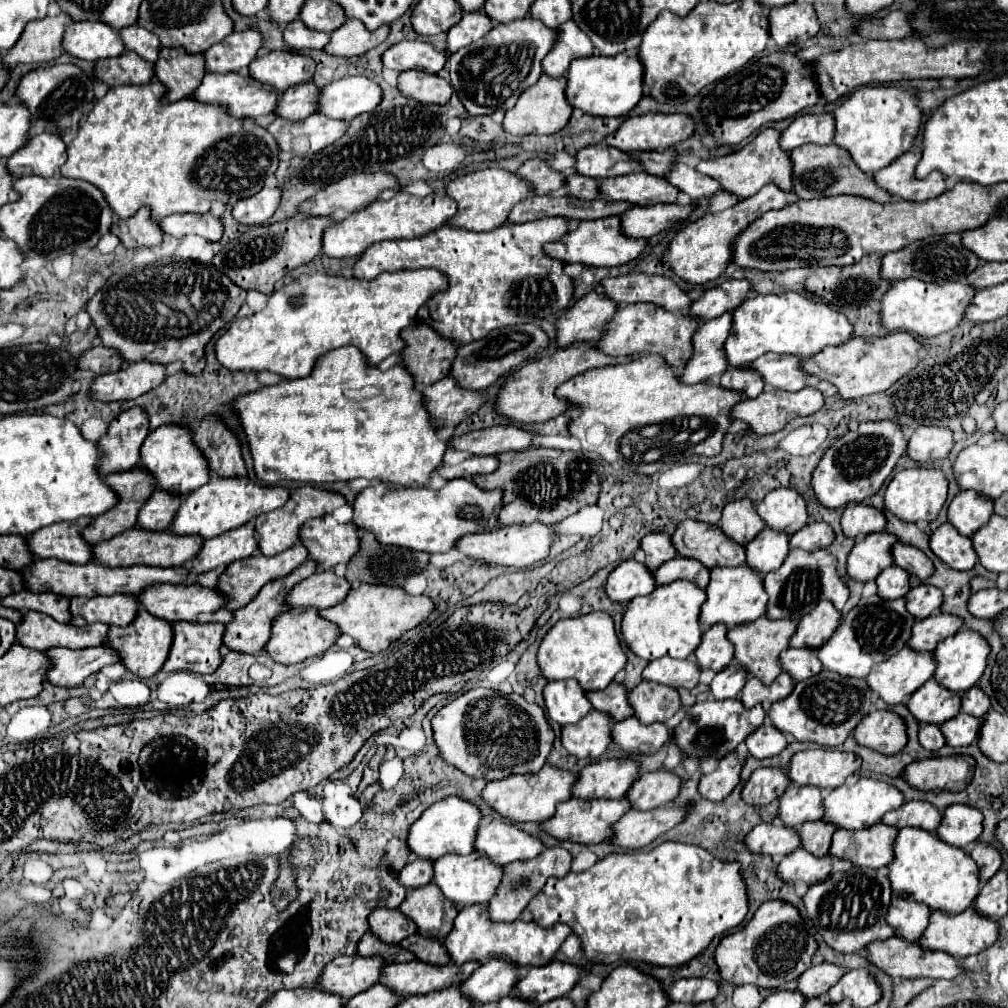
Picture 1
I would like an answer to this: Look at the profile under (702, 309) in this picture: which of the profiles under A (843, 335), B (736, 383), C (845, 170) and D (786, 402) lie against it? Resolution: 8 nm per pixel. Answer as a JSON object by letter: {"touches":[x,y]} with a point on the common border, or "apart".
{"A":{"touches":[739,305]},"B":"apart","C":"apart","D":"apart"}

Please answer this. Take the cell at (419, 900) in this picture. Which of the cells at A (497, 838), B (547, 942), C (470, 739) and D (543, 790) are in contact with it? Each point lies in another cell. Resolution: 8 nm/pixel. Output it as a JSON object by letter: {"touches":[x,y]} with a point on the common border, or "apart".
{"A":"apart","B":{"touches":[451,927]},"C":"apart","D":"apart"}

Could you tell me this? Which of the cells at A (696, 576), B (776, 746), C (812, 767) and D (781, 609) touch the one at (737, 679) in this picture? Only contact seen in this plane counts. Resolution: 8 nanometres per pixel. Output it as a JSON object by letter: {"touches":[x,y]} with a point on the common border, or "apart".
{"A":"apart","B":"apart","C":"apart","D":"apart"}

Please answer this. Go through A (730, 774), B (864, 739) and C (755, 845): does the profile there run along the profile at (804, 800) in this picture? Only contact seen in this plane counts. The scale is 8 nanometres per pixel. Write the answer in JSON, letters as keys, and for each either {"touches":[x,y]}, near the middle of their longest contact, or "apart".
{"A":"apart","B":"apart","C":{"touches":[785,825]}}

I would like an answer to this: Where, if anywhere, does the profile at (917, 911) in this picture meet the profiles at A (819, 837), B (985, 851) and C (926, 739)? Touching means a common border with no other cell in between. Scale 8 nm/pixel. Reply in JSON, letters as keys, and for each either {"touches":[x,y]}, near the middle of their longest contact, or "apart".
{"A":"apart","B":"apart","C":"apart"}

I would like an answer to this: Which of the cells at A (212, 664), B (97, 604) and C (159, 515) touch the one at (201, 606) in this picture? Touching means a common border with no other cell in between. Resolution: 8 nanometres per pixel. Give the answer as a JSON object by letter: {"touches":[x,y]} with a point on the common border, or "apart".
{"A":{"touches":[186,621]},"B":{"touches":[139,601]},"C":"apart"}

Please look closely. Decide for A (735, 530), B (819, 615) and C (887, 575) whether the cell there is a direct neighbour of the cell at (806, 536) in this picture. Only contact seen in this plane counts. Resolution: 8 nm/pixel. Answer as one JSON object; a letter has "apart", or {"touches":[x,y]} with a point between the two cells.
{"A":"apart","B":"apart","C":"apart"}

